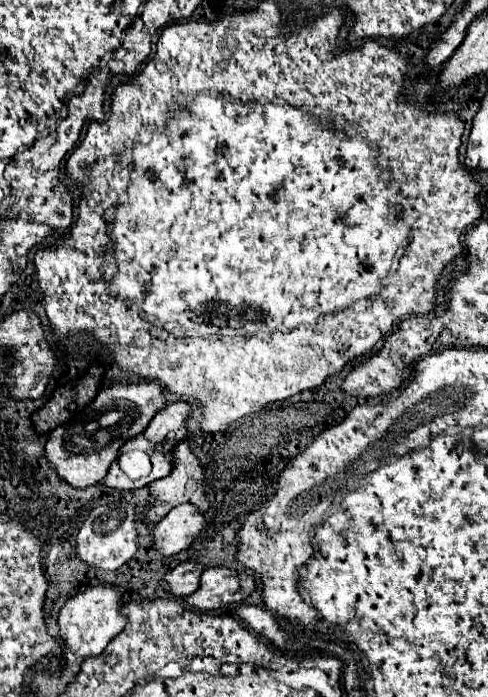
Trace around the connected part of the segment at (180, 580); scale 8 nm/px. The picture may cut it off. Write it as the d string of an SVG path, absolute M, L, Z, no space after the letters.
M181 562L169 574L165 574L163 588L177 596L189 596L199 588L203 570L205 566L199 562Z

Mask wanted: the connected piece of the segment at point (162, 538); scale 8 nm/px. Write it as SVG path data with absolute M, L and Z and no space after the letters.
M181 504L173 508L155 528L153 540L163 556L173 556L193 544L193 540L205 530L205 514L193 504Z

